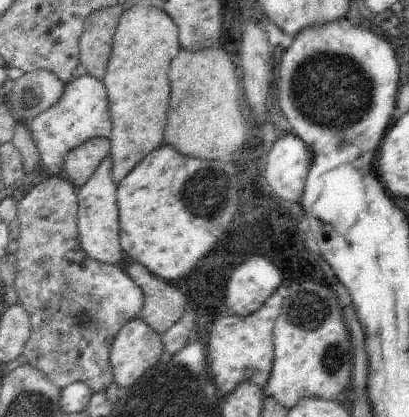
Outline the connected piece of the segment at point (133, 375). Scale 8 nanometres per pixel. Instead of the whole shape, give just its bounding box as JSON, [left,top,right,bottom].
[110,317,164,388]

